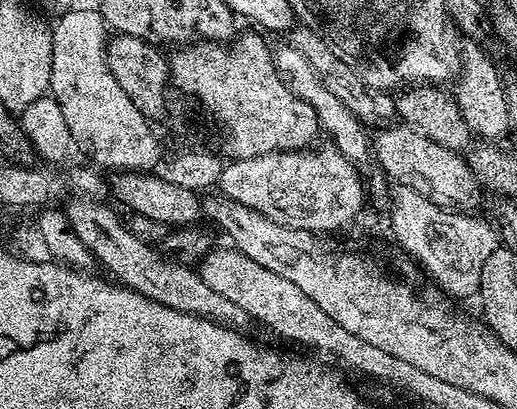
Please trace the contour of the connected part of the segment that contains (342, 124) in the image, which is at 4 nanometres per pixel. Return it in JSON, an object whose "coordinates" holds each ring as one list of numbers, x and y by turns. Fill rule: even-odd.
{"coordinates":[[282,42,281,45,276,45,274,49,274,60,278,72,285,77,285,81,292,92,303,98,304,101,316,110,318,127,324,133,326,131,330,135,328,136,330,141,336,145,338,150,343,153,346,158,352,160,352,162,359,166,364,165,363,162,368,159,371,160,373,156,372,141,368,129,364,126,364,123,354,115,349,107,344,106,343,102,335,97,335,94,331,93,331,90,327,90,307,58,304,58,303,54,295,50,293,45]]}

